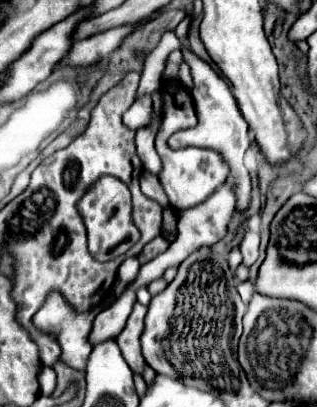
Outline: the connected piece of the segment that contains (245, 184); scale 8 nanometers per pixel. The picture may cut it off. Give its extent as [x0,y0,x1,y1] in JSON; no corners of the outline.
[169,46,251,210]

